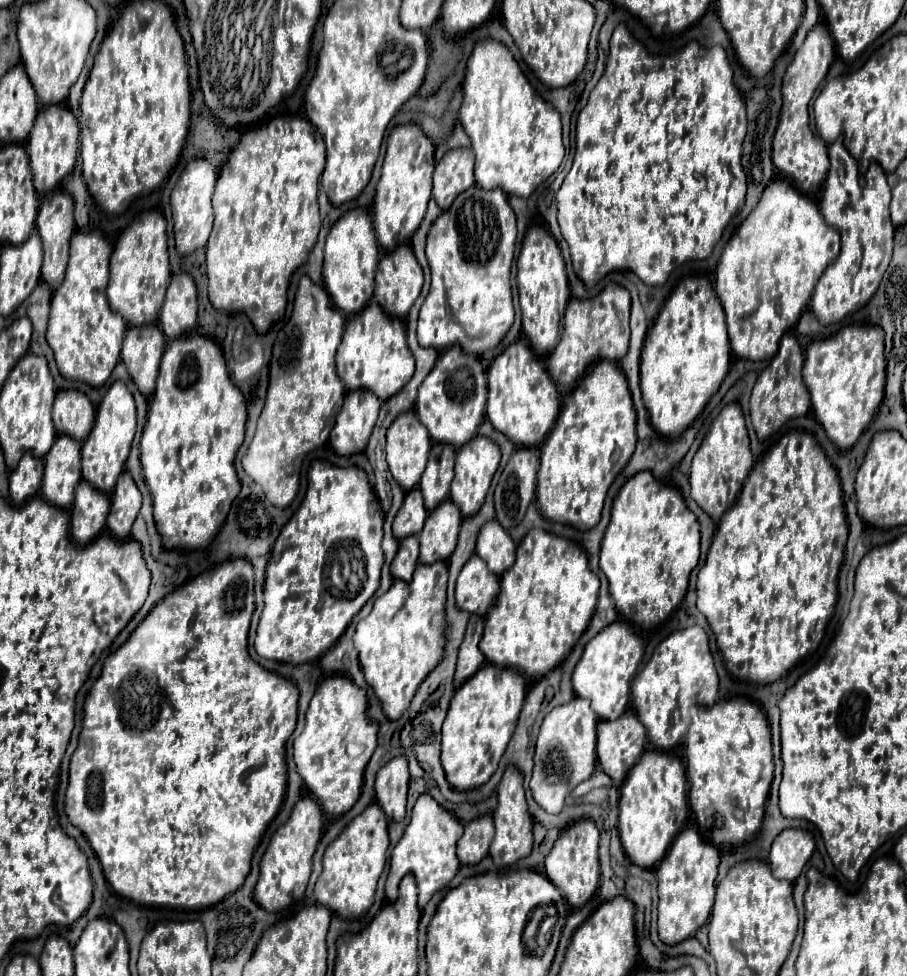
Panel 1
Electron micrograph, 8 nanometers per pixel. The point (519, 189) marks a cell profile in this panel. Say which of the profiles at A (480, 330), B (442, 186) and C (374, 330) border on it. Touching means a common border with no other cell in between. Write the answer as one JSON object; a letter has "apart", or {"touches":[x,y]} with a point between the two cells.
{"A":{"touches":[492,188]},"B":{"touches":[474,164]},"C":"apart"}

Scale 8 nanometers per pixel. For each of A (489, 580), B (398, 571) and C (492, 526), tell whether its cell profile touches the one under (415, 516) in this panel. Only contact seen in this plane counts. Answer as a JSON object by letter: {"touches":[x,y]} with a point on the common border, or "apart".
{"A":"apart","B":{"touches":[408,535]},"C":"apart"}

